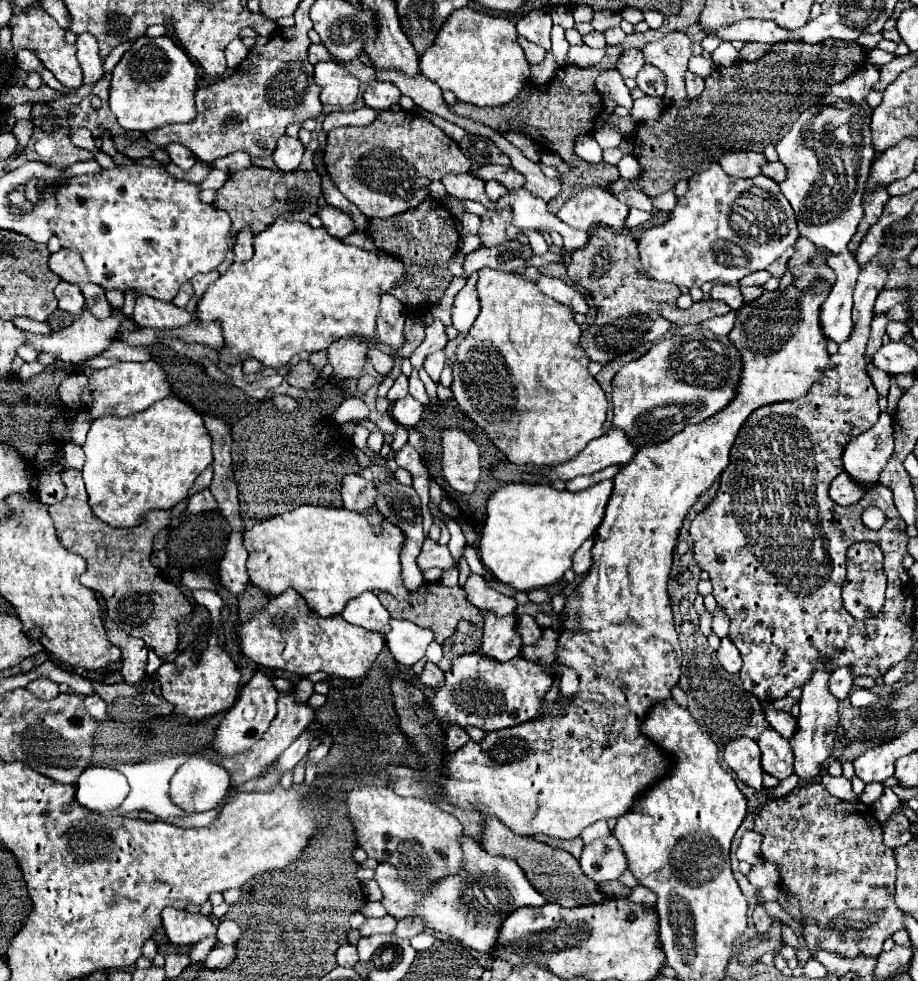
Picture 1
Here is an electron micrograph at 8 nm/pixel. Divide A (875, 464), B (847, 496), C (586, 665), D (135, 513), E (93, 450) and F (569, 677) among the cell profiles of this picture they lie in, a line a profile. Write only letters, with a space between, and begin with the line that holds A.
A
B
C
D E
F

